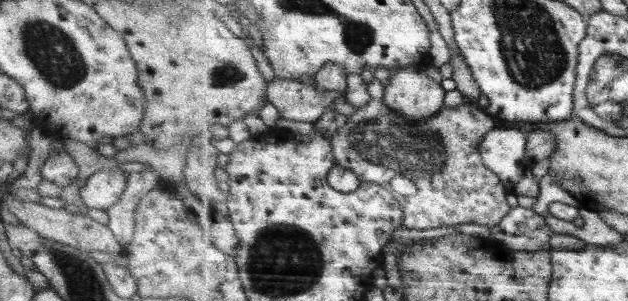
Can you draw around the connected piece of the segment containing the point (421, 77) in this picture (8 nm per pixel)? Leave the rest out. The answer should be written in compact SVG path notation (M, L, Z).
M400 67L394 70L395 75L387 85L385 102L392 111L397 112L399 118L405 117L411 122L434 119L445 109L448 90L440 82L424 74L423 67Z

